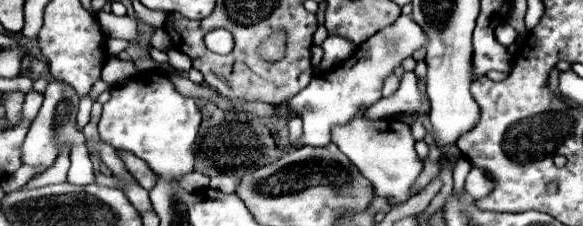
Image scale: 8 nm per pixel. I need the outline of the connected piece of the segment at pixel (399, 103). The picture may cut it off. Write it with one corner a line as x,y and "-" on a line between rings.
406,72
400,78
400,88
396,90
396,94
390,98
380,98
372,108
364,112
364,116
366,120
382,120
392,114
406,114
422,122
428,110
430,110
428,96
420,92
414,72

